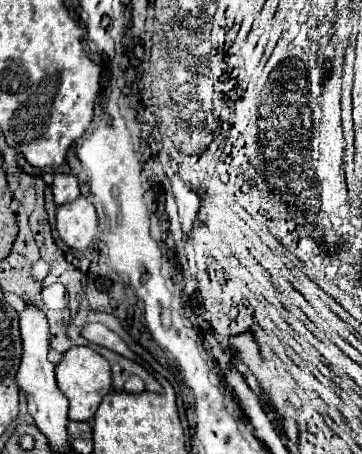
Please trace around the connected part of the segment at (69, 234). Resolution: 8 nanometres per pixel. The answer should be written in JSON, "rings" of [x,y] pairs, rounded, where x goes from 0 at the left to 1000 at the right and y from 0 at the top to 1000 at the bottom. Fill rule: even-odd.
{"rings":[[[221,432],[199,449],[166,454],[155,463],[155,507],[182,542],[238,551],[271,511],[271,476],[254,445]]]}

